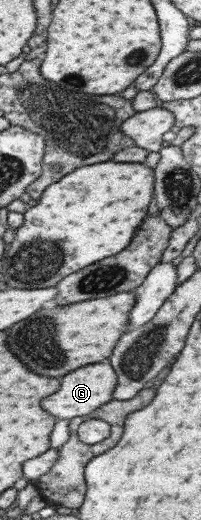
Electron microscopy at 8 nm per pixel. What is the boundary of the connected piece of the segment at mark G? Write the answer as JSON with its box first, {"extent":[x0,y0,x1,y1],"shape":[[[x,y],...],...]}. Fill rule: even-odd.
{"extent":[45,361,118,421],"shape":[[[108,361],[86,365],[61,377],[60,391],[45,399],[45,409],[49,409],[58,419],[71,421],[76,417],[90,418],[102,405],[114,399],[118,383],[116,369]]]}

